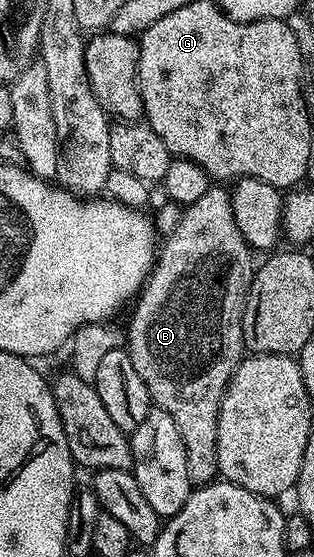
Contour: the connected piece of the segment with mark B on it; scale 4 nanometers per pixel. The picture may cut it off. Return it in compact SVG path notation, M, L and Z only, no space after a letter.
M226 186L208 187L205 197L186 204L182 210L183 216L177 230L162 240L154 268L137 296L131 324L125 327L125 350L133 361L133 369L137 369L141 381L145 381L145 389L152 404L158 410L169 413L169 417L173 417L173 425L177 425L177 433L181 433L189 481L195 487L203 487L207 483L216 482L219 475L219 406L233 373L245 358L243 310L251 279L255 276L256 264L251 263L253 252L241 237L241 229L237 229Z

